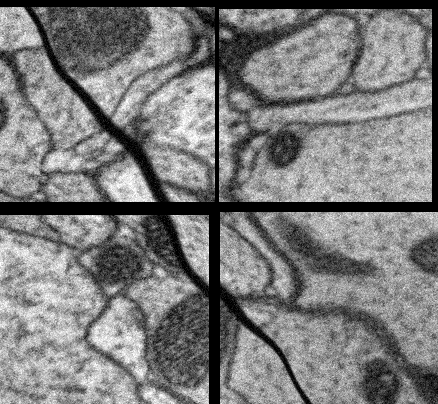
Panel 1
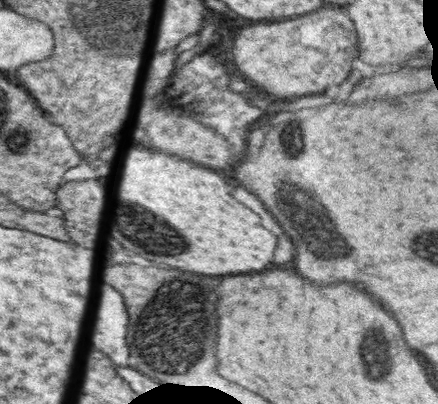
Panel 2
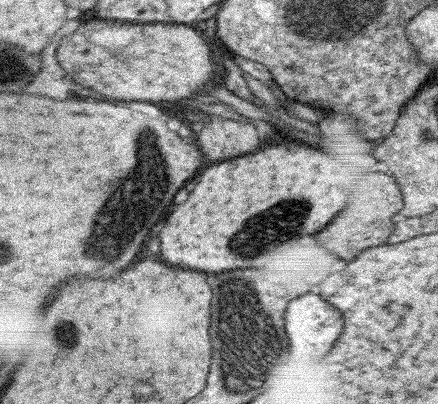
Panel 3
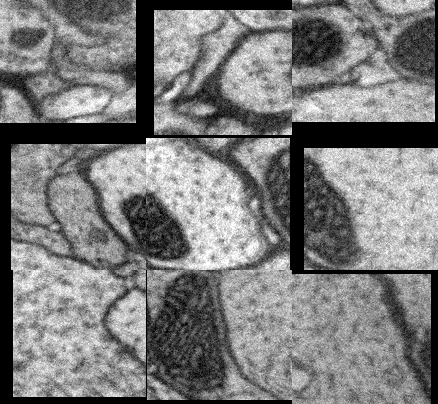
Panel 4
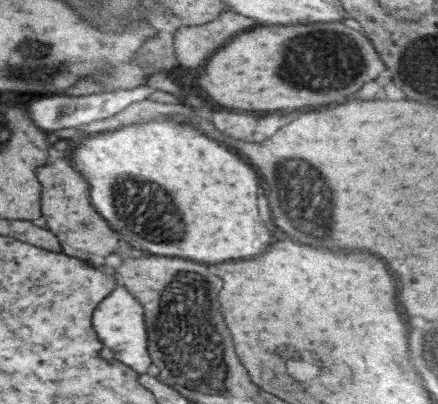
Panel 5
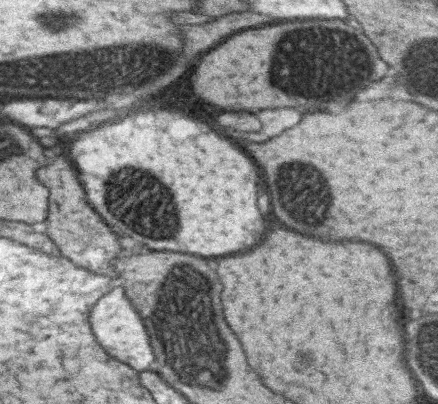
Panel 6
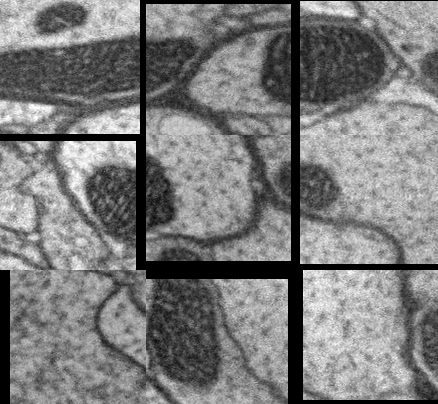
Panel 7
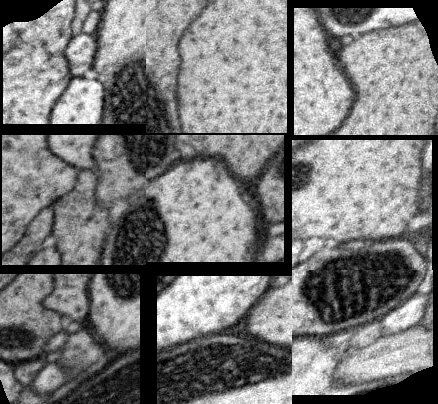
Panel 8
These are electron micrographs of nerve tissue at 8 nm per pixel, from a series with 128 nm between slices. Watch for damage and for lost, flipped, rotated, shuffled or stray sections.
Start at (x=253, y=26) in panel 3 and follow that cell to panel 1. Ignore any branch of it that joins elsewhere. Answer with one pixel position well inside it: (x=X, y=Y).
(x=91, y=35)

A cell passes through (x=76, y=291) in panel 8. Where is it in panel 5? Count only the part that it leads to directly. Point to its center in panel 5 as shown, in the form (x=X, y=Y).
(x=82, y=233)

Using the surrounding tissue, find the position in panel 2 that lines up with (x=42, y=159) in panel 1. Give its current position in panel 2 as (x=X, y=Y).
(x=62, y=170)

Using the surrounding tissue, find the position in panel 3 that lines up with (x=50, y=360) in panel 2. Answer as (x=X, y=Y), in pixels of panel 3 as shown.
(x=425, y=353)

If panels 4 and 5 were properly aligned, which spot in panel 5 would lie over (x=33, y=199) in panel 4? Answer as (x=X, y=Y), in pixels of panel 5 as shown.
(x=19, y=191)

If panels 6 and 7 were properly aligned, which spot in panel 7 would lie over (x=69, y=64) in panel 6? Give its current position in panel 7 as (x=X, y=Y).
(x=63, y=63)

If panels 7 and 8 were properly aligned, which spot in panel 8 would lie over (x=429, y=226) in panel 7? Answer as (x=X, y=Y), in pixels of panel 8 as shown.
(x=389, y=95)

